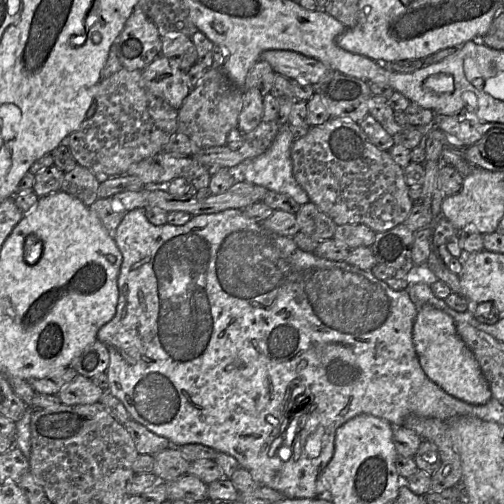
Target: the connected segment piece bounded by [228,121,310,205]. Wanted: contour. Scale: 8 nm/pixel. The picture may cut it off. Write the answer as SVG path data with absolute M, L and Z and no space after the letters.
M280 121L275 140L263 154L228 169L235 169L238 181L247 181L285 194L299 205L308 203L309 196L297 183L292 172L291 147L294 141L290 125Z

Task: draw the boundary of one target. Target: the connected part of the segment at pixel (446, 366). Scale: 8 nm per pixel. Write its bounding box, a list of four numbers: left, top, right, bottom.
[413,304,492,405]

